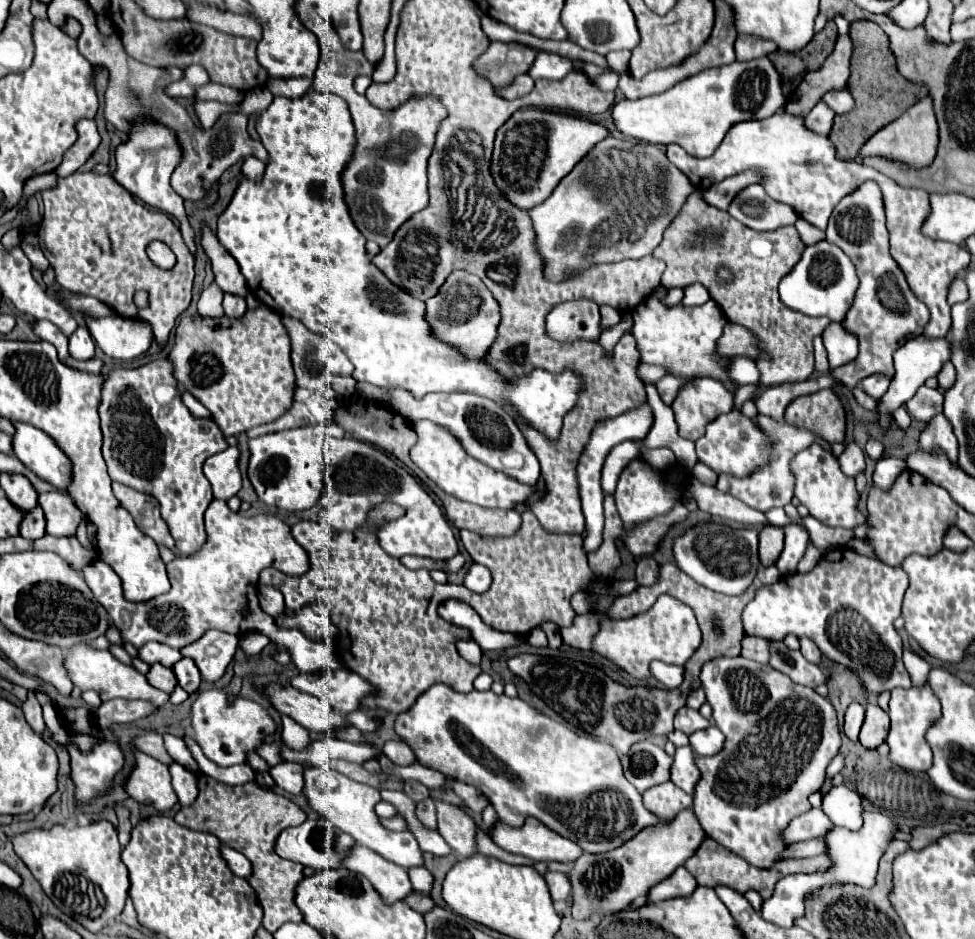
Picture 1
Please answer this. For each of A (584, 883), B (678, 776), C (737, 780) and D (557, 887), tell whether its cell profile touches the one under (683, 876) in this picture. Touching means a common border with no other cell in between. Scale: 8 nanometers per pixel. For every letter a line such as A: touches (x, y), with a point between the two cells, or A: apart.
A: touches (664, 879)
B: apart
C: apart
D: apart

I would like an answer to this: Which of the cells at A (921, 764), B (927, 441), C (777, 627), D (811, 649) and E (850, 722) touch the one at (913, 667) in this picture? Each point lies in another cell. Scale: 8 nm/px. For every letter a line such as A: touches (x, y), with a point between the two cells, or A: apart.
A: touches (919, 686)
B: apart
C: touches (905, 667)
D: apart
E: apart

